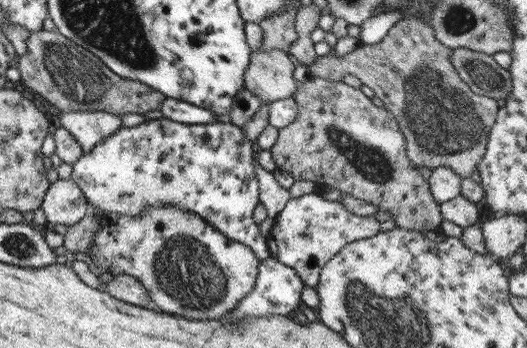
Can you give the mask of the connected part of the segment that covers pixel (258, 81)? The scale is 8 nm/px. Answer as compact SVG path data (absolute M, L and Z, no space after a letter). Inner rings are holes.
M283 50L254 51L244 75L245 88L266 104L292 97L297 90L296 65Z

